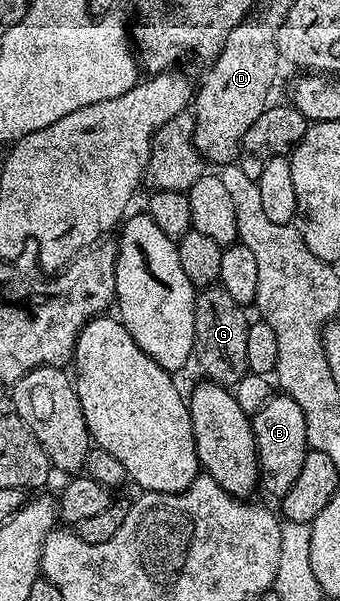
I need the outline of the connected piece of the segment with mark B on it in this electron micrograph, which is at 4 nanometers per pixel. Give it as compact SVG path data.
M277 392L251 415L251 421L257 449L260 489L265 489L273 500L280 500L291 489L291 484L295 484L299 472L303 469L305 454L310 449L307 440L307 420L303 420L303 412L299 404L291 400L291 396Z

